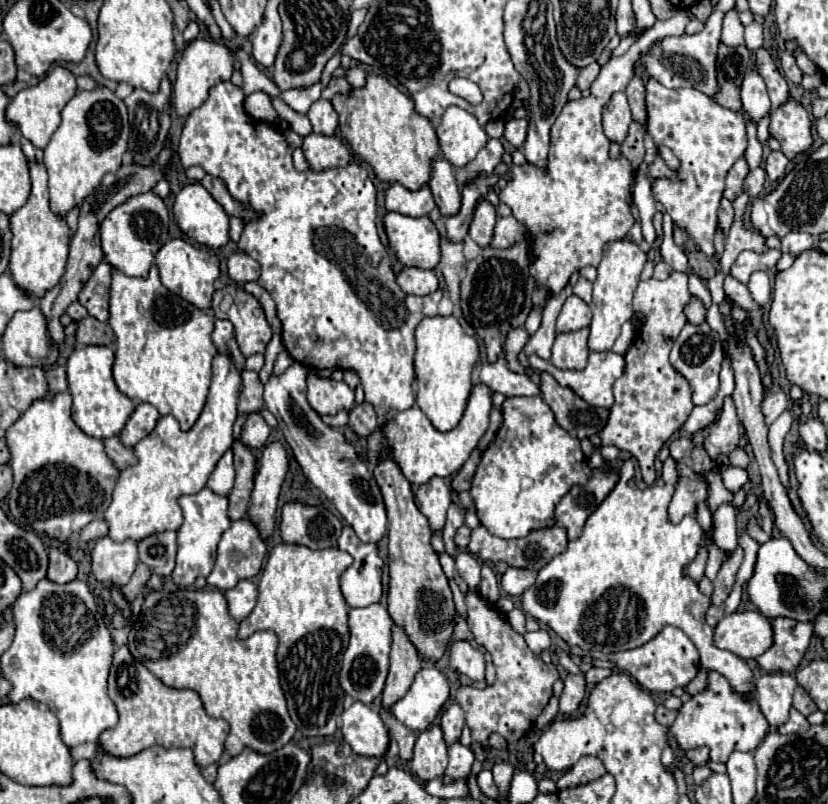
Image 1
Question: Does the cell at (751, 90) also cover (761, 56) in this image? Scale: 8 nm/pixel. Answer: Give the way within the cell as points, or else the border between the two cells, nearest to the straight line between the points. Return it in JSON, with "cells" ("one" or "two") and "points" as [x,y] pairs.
{"cells":"two","points":[[752,63],[757,64],[758,71],[762,74],[762,77],[766,82],[772,109]]}

